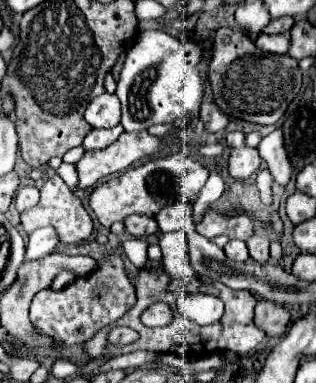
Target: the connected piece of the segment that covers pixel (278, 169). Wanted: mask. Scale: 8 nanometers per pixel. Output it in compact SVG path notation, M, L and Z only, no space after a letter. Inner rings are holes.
M282 127L268 133L260 141L258 151L260 151L260 157L266 161L274 181L278 185L286 185L290 181L290 177L292 177L292 163L290 163L288 151L284 147L284 131L282 131Z

